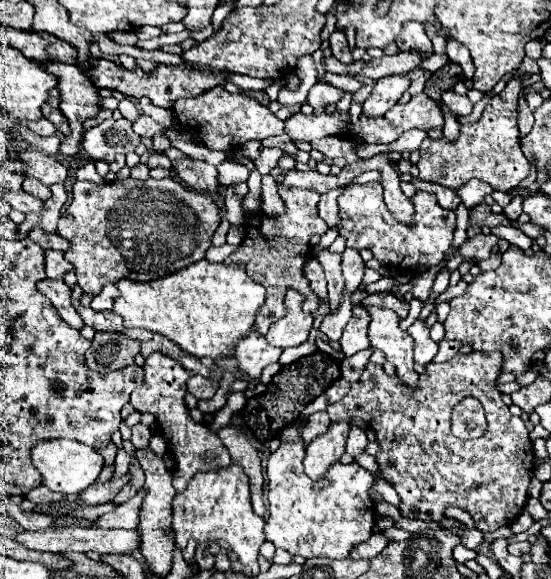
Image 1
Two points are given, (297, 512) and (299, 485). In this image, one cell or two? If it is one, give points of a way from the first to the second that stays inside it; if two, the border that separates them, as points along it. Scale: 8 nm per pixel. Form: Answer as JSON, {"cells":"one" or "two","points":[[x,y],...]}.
{"cells":"one","points":[[295,512],[297,505]]}

